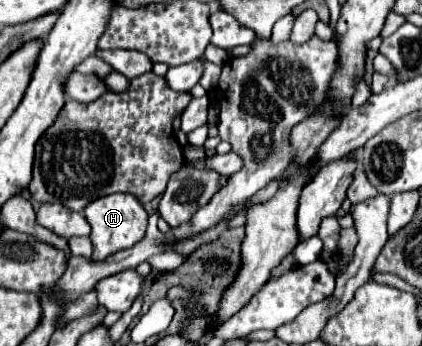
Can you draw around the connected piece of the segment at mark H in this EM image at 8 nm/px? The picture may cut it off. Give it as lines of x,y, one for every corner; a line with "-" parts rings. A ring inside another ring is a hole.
109,194
89,202
89,206
85,206
85,218
91,226
91,242
95,248
93,260
105,260
109,254
115,254
117,250
127,250
129,246
135,246
145,236
149,216
135,196

